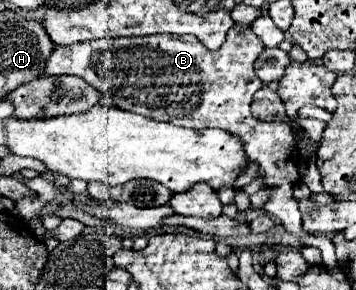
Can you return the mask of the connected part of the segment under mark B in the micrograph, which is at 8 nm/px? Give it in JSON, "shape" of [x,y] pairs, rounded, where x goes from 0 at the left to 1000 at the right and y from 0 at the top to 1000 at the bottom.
{"shape":[[[663,79],[612,176],[584,176],[545,121],[410,121],[410,128],[337,128],[337,134],[275,134],[247,148],[219,148],[213,162],[157,162],[152,183],[135,197],[124,259],[219,259],[270,300],[292,334],[315,334],[320,362],[337,376],[438,410],[472,417],[506,438],[567,445],[567,438],[612,438],[640,459],[657,459],[680,479],[685,521],[702,555],[730,562],[725,597],[747,610],[747,645],[775,645],[747,700],[747,728],[775,741],[787,769],[803,783],[815,810],[831,810],[848,845],[876,845],[904,866],[904,914],[927,934],[949,928],[944,852],[916,810],[871,810],[848,797],[848,755],[837,728],[837,700],[820,672],[820,645],[837,631],[837,534],[831,534],[831,486],[820,438],[798,417],[736,417],[719,410],[702,383],[708,328],[736,300],[736,279],[713,259],[713,210],[736,183],[736,141],[708,114],[702,86]]]}

